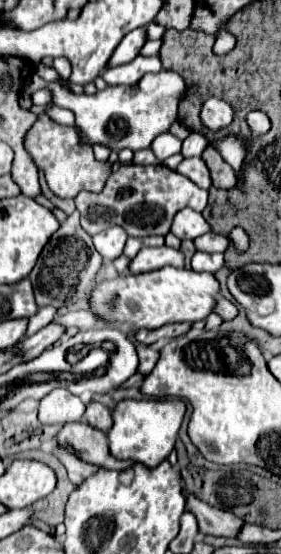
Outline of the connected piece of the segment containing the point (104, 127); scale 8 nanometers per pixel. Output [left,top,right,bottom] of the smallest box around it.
[22,71,184,151]

